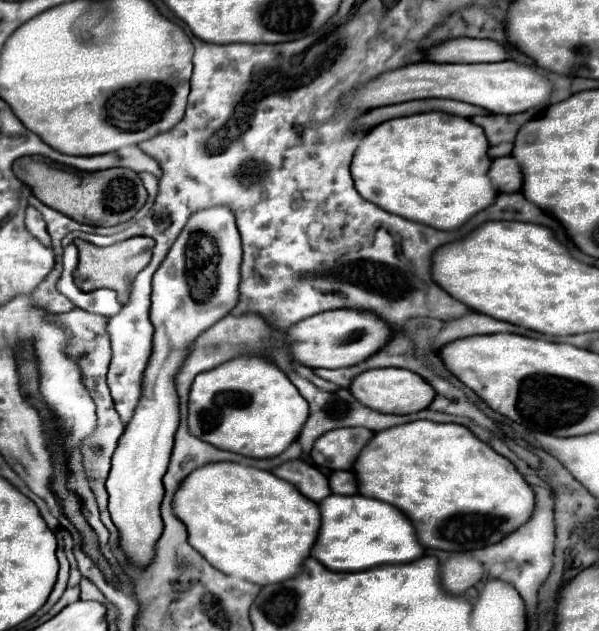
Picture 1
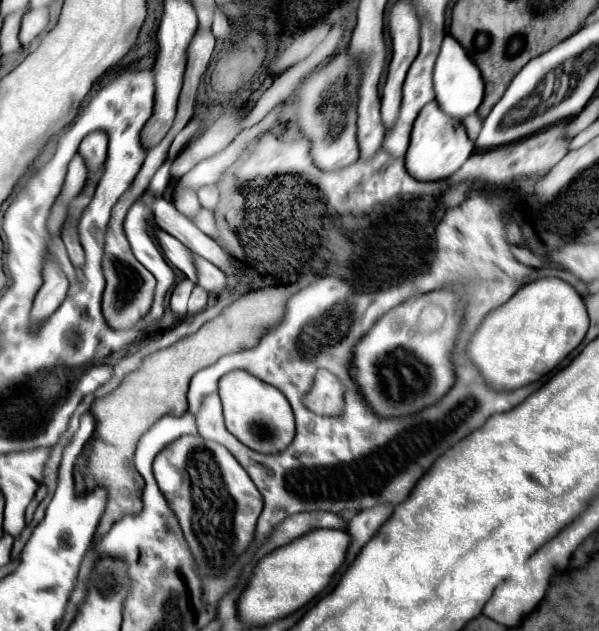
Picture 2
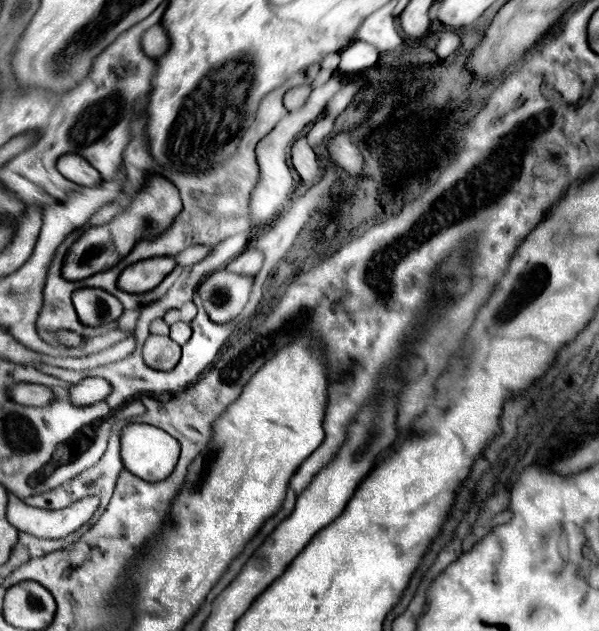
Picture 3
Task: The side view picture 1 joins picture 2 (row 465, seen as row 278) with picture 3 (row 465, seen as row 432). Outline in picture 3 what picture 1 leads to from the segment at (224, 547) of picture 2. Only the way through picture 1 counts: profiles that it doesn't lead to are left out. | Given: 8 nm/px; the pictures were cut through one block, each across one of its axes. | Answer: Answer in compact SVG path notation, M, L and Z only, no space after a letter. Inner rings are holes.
M130 424L122 430L122 452L120 452L122 464L130 474L142 480L164 480L166 476L170 476L170 472L178 462L178 452L180 452L178 440L174 440L164 430L158 430L156 426Z

